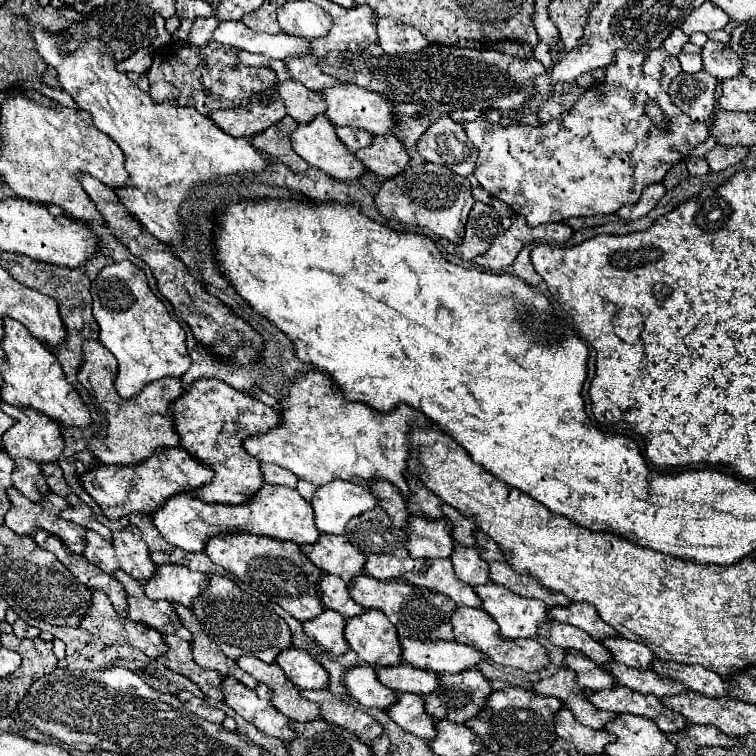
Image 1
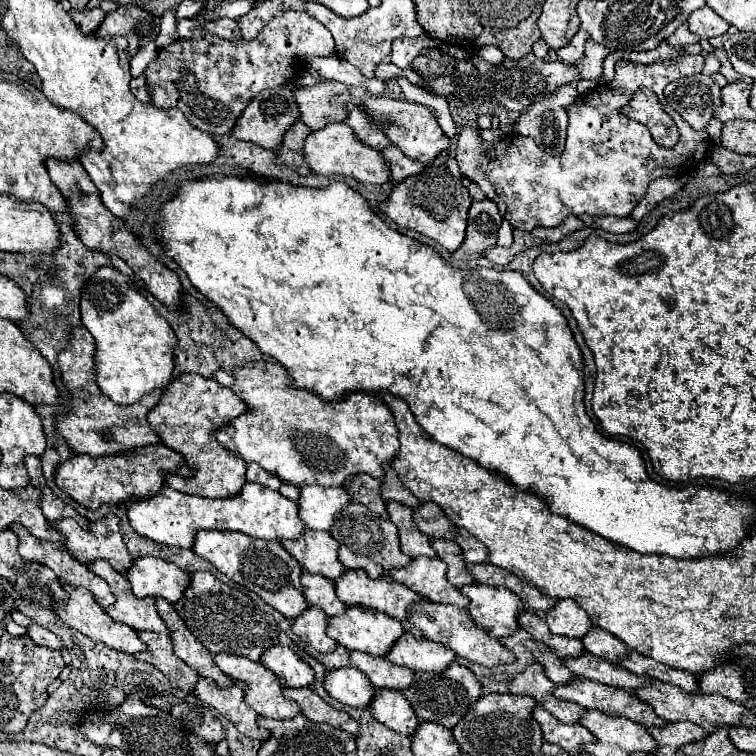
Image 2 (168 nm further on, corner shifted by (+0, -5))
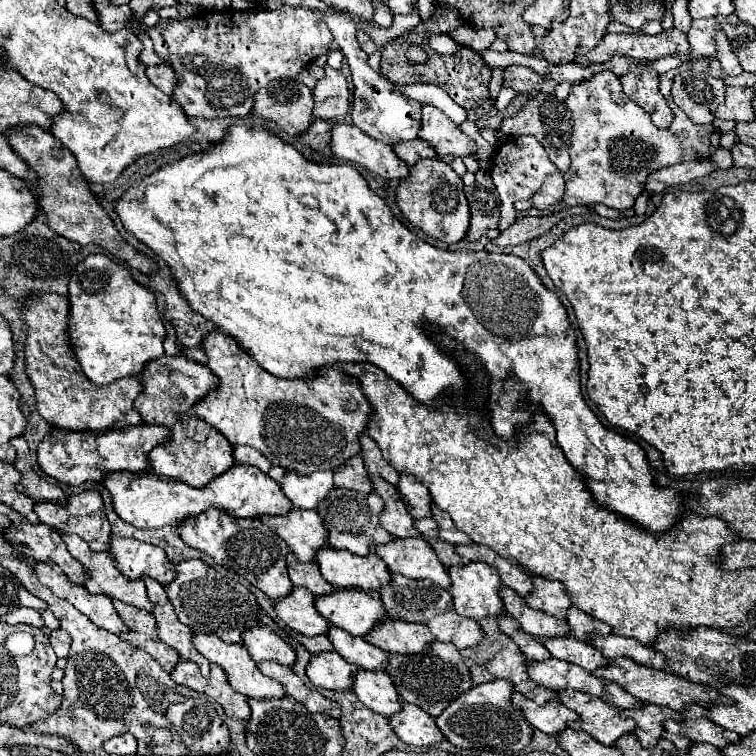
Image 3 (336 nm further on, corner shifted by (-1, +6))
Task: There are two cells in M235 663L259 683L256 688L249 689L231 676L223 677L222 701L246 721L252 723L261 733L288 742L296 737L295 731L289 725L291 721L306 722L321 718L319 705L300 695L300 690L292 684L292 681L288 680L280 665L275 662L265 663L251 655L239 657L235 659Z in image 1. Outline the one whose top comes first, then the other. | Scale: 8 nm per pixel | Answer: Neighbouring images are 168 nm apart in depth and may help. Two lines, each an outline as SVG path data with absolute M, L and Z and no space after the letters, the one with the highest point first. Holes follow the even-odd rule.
M244 655L235 659L236 665L246 673L252 675L258 682L262 682L270 689L270 703L277 711L291 721L315 721L321 718L319 705L305 699L300 690L288 680L280 665L265 663L251 655Z
M231 676L223 677L221 685L223 702L227 707L249 721L260 731L280 741L292 741L296 737L285 715L272 707L270 689L259 682L256 688L249 689Z

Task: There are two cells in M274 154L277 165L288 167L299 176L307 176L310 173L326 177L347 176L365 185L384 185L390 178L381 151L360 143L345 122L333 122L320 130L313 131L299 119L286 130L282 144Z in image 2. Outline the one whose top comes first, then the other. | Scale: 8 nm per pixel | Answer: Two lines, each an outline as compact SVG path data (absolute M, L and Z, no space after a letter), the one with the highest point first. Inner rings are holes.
M301 119L297 120L291 128L288 128L284 133L282 144L274 151L275 163L283 167L292 169L297 172L299 176L307 176L311 170L307 168L304 155L303 145L306 137L311 134L313 130L305 126Z
M333 122L320 130L312 131L304 142L303 155L311 173L320 176L347 176L365 185L384 185L390 178L381 151L360 143L345 122Z

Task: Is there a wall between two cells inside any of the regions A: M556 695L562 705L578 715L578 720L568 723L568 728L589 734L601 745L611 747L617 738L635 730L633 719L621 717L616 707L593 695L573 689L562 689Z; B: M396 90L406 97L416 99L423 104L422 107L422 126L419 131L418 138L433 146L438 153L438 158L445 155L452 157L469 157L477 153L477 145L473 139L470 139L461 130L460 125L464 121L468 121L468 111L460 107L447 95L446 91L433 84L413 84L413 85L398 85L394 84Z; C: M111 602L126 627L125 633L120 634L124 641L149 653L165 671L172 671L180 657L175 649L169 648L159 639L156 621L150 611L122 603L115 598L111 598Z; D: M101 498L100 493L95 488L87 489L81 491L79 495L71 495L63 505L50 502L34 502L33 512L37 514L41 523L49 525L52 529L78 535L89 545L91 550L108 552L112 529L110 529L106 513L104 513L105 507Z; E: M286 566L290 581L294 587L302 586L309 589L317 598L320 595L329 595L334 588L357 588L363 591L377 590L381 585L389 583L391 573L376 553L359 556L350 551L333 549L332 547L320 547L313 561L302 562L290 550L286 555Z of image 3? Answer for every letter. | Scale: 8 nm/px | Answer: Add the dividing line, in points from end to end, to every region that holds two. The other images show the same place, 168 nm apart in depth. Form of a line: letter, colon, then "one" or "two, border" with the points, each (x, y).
A: one
B: two, border (424, 104), (430, 104), (438, 108), (459, 125)
C: one
D: one
E: two, border (314, 559), (320, 574), (334, 587)

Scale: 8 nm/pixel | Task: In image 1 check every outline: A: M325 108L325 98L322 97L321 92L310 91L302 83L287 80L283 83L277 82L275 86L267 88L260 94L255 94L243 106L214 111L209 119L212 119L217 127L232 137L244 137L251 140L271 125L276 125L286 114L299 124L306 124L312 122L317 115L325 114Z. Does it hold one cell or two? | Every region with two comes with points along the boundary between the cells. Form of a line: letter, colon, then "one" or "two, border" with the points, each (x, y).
A: two, border (275, 86), (282, 100), (287, 113)

